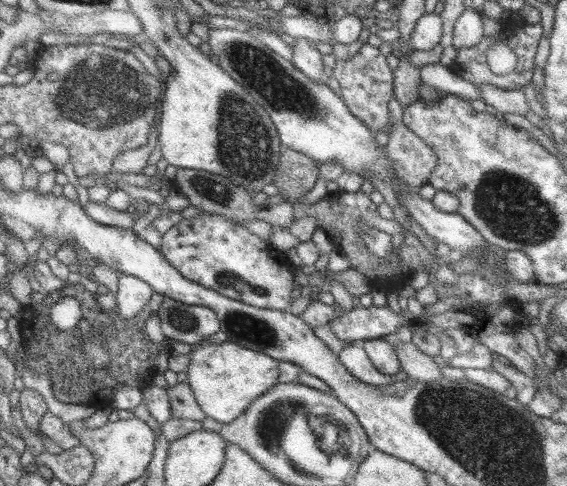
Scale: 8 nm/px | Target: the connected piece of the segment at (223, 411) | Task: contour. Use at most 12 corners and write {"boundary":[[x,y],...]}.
{"boundary":[[199,342],[185,382],[225,424],[278,383],[278,362]]}

